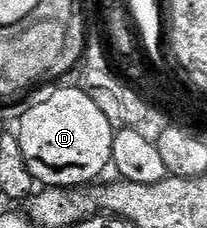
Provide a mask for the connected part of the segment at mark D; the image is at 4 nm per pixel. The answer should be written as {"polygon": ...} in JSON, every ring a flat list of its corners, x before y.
{"polygon":[[59,86,55,88,53,98,27,106,19,120,17,135,21,142,21,154,25,154,25,166,29,166,29,174,33,174,36,182,48,188,77,188,98,181,102,177,99,175,112,167,111,155,116,131,109,118,101,114,101,106,97,106,97,102,93,102,93,98,89,98,82,87]]}

